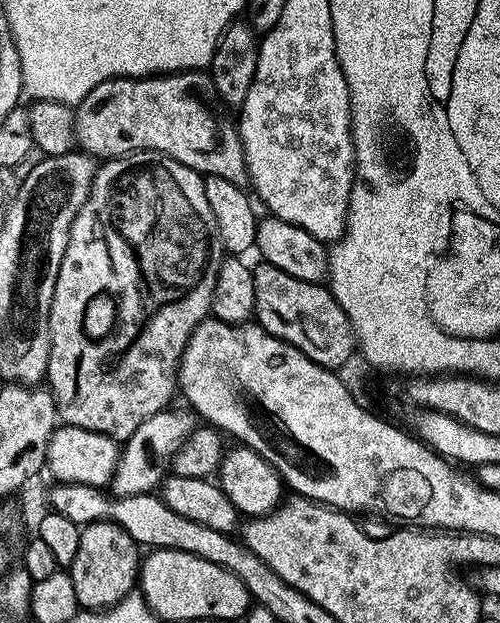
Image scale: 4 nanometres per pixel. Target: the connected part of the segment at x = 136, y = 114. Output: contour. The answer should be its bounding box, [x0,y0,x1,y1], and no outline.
[74,69,249,188]

